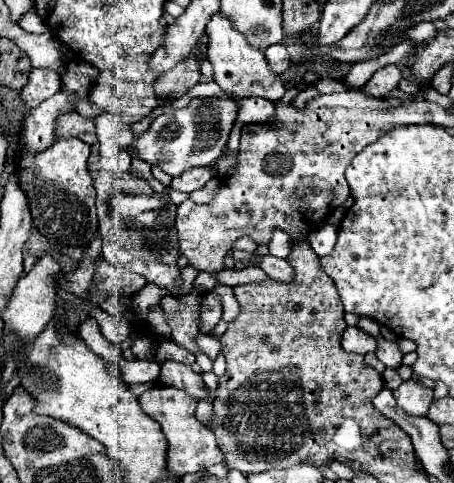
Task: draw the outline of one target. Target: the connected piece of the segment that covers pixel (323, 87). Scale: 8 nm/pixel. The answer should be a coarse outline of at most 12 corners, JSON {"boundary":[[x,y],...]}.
{"boundary":[[322,78],[315,83],[321,94],[352,90],[342,82]]}

